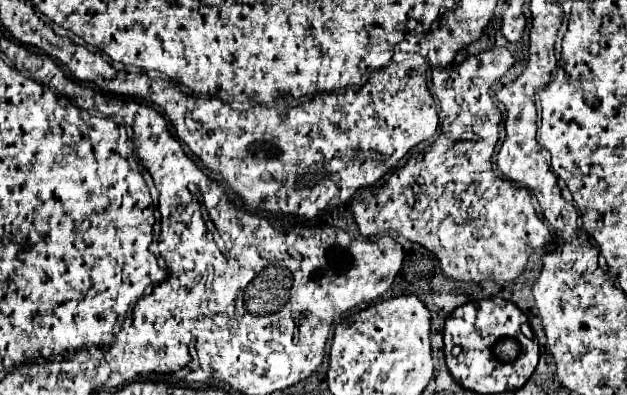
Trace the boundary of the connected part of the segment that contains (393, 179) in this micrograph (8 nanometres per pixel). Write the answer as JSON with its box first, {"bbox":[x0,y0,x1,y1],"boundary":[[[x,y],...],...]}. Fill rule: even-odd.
{"bbox":[350,47,550,283],"boundary":[[[496,47],[480,55],[468,57],[462,65],[450,71],[432,71],[432,93],[438,97],[442,107],[438,139],[426,147],[420,161],[408,161],[410,167],[400,167],[392,171],[384,187],[356,193],[356,197],[350,201],[350,211],[358,225],[358,231],[364,237],[376,237],[388,231],[396,231],[408,241],[432,251],[440,263],[440,271],[444,273],[444,277],[474,283],[486,279],[512,283],[512,279],[520,277],[520,273],[526,269],[528,257],[550,243],[550,229],[544,225],[544,221],[538,219],[530,191],[524,187],[514,187],[492,169],[492,153],[496,149],[502,113],[490,101],[490,87],[512,65],[512,53],[506,47]]]}

